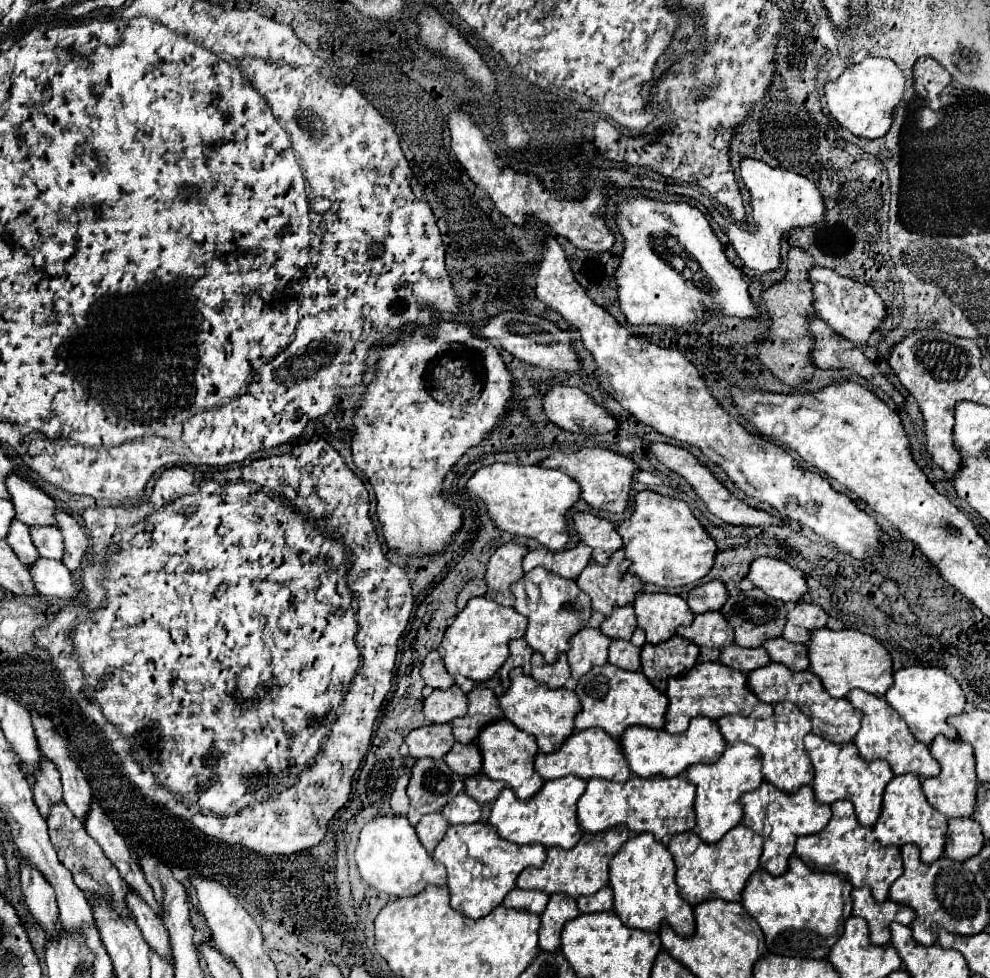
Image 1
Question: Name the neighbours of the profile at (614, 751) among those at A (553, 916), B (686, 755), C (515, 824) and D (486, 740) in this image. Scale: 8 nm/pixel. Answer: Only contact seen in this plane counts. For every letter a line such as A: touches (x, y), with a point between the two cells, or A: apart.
A: apart
B: touches (625, 756)
C: touches (567, 776)
D: touches (534, 768)

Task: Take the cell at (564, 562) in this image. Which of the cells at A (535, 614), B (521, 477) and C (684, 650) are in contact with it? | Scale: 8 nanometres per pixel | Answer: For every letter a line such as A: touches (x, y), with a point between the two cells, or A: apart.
A: touches (552, 572)
B: touches (552, 550)
C: apart

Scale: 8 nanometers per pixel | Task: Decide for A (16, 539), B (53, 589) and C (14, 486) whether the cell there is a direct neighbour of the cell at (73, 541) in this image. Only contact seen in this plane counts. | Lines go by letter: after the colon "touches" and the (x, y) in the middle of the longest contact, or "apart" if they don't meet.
A: apart
B: touches (68, 569)
C: touches (55, 517)

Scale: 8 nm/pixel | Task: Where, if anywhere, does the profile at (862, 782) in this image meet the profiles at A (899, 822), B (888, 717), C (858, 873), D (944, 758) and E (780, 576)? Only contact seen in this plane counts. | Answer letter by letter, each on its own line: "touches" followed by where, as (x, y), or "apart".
A: touches (882, 800)
B: touches (873, 760)
C: touches (854, 810)
D: apart
E: apart

